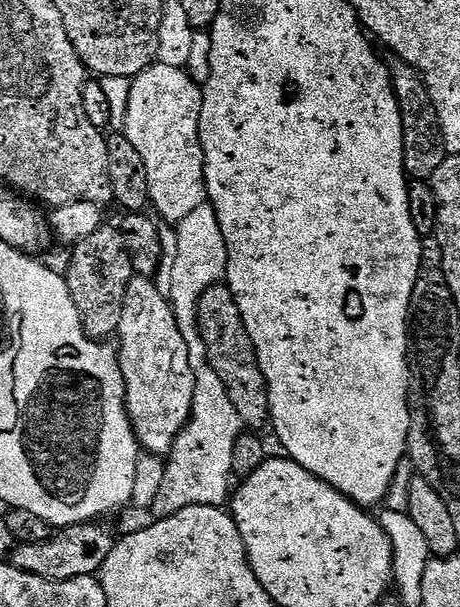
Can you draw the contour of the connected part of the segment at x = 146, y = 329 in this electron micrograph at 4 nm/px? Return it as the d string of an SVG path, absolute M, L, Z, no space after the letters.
M134 275L133 281L127 286L127 298L123 298L123 318L119 318L119 326L115 333L116 339L121 339L119 343L119 355L121 357L121 369L123 370L123 380L125 382L125 405L129 411L129 417L133 423L133 429L137 435L138 445L142 449L145 448L153 456L168 457L170 450L175 446L175 442L179 438L179 434L189 424L189 416L193 413L193 399L195 398L195 374L191 370L191 358L187 350L187 342L183 338L183 334L179 331L179 326L175 322L175 314L173 313L173 305L169 302L169 297L159 294L159 286L156 279L147 276Z

